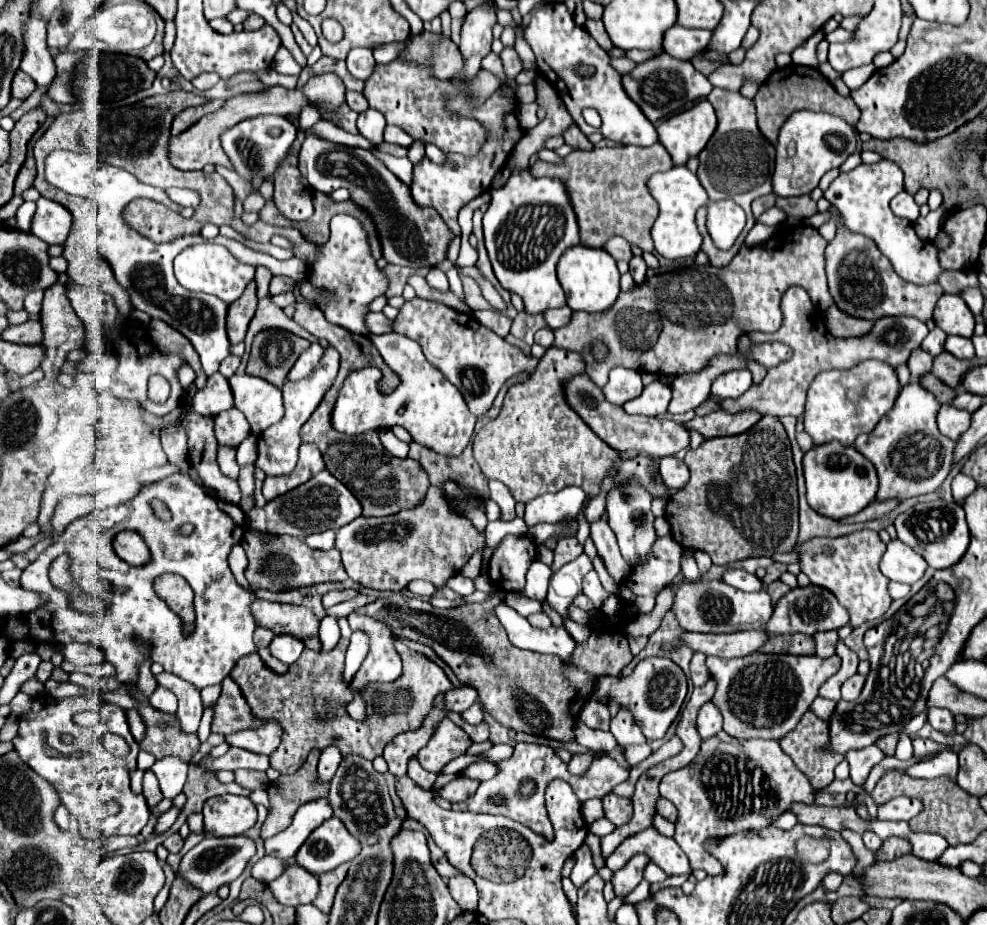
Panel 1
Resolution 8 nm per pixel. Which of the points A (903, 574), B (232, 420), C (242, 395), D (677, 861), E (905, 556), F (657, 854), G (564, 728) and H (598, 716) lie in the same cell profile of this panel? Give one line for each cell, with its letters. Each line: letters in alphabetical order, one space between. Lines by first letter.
A E
B
C
D F
G
H

